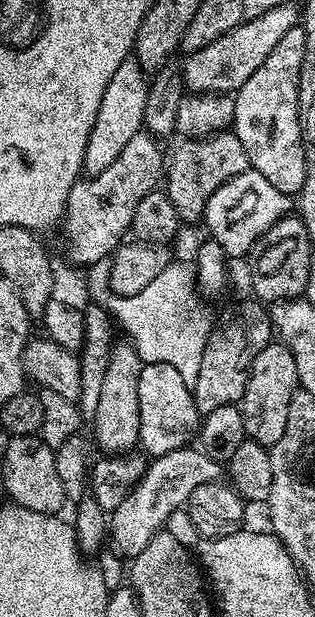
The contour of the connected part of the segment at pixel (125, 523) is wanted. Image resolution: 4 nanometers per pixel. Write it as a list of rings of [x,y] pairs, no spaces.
[[[197,446],[175,449],[169,454],[152,457],[141,480],[133,485],[127,498],[123,498],[123,502],[119,502],[119,506],[108,517],[107,540],[113,543],[110,544],[112,551],[122,558],[143,554],[143,550],[147,550],[147,542],[151,542],[151,538],[168,525],[171,514],[184,509],[191,498],[191,490],[203,486],[203,482],[221,480],[222,476],[222,465],[207,458],[207,454],[203,454]]]

